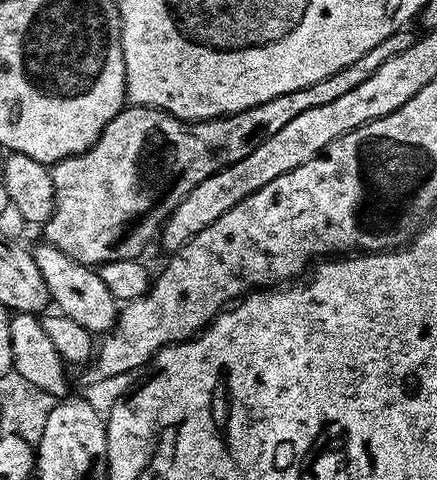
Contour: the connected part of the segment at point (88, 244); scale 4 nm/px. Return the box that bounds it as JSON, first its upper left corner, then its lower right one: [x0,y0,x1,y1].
[42,28,416,266]

